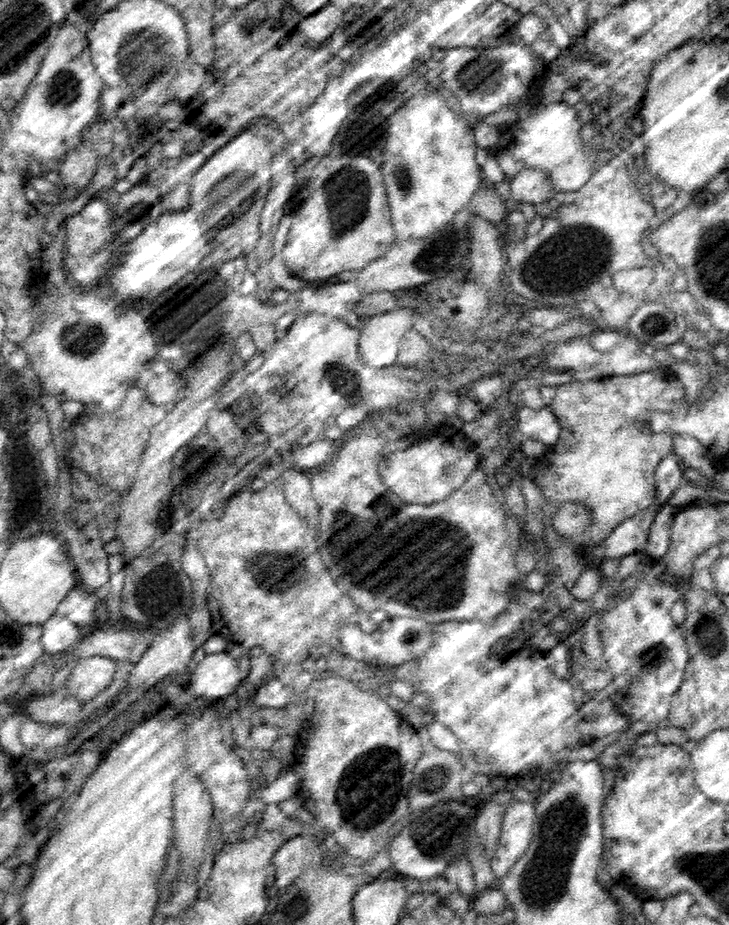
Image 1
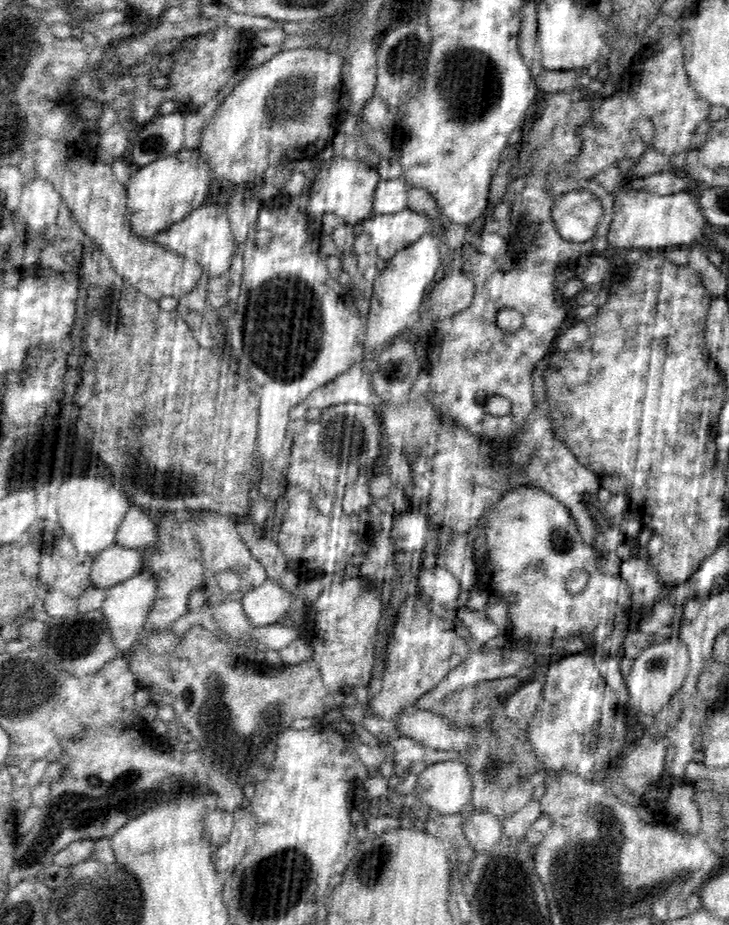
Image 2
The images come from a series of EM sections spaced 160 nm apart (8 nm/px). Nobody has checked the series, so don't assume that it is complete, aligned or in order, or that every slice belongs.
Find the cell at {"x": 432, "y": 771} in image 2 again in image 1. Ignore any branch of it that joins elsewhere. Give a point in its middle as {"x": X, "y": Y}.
{"x": 378, "y": 907}

